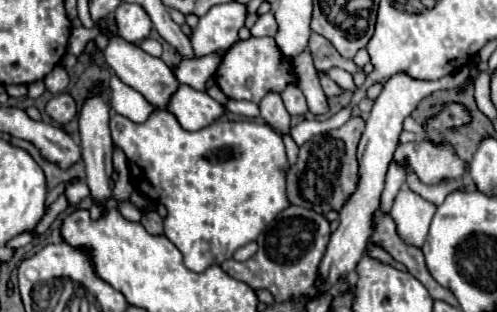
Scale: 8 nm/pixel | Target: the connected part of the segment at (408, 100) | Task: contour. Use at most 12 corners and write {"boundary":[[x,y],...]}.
{"boundary":[[467,66],[437,81],[395,74],[359,140],[359,182],[321,260],[321,292],[355,270],[373,234],[403,120]]}

